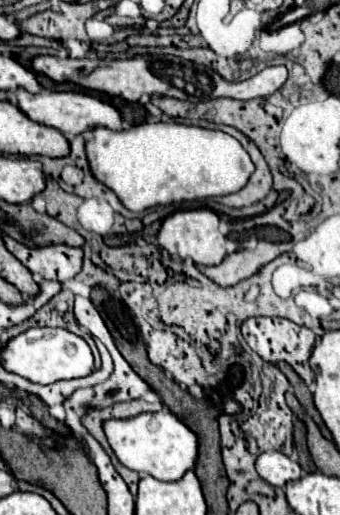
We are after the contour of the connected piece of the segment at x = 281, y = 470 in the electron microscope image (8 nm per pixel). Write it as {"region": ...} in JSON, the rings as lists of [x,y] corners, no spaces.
{"region":[[[266,451],[256,459],[258,475],[274,487],[284,487],[288,481],[296,481],[304,475],[302,467],[280,451]]]}

